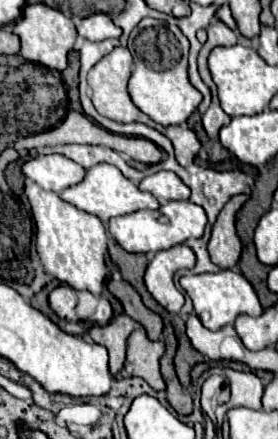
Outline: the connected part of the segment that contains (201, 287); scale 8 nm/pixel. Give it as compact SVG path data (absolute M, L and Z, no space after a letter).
M220 270L216 274L188 274L180 278L180 286L190 296L194 304L194 312L200 318L200 322L210 330L218 330L226 324L234 324L236 316L240 314L248 314L248 316L262 314L262 306L258 302L252 284L238 270Z

